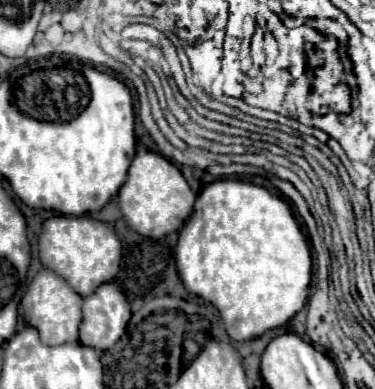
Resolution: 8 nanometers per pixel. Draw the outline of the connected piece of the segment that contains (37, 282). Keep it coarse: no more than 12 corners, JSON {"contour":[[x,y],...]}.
{"contour":[[43,268],[21,300],[47,346],[79,340],[83,298]]}

